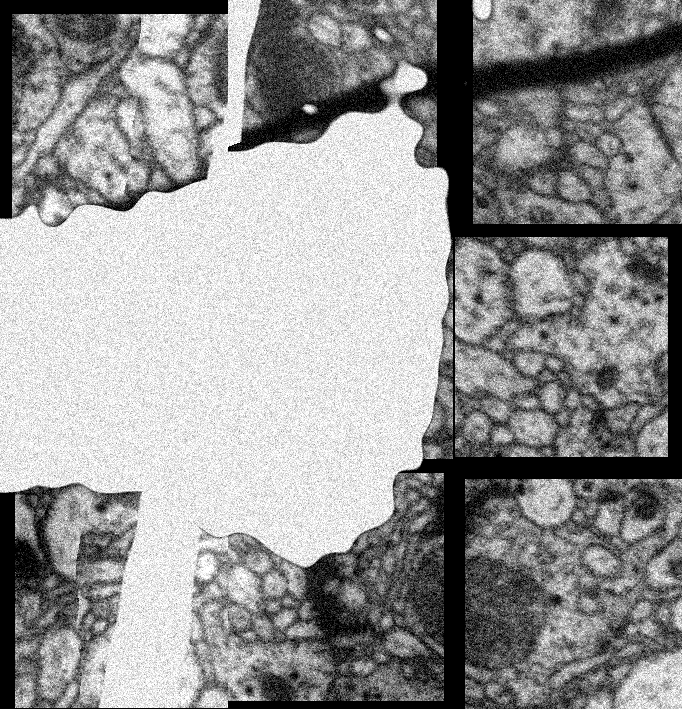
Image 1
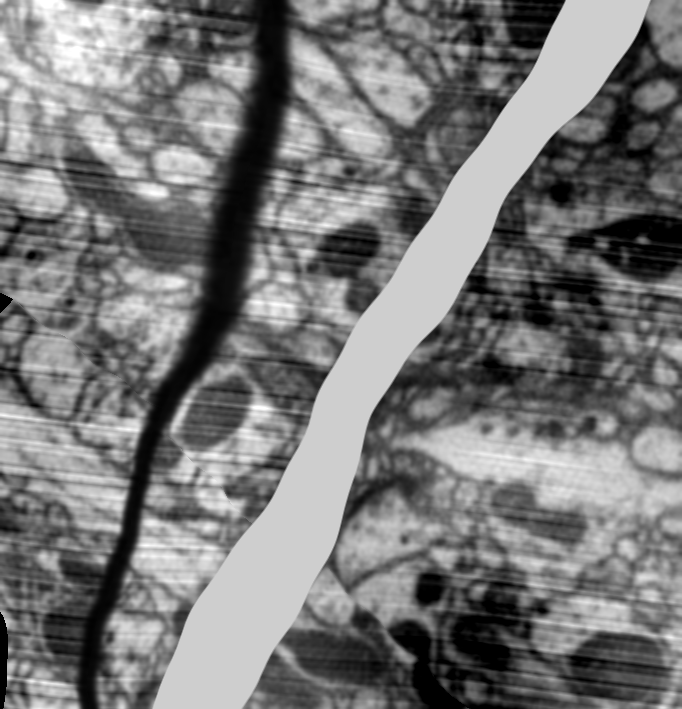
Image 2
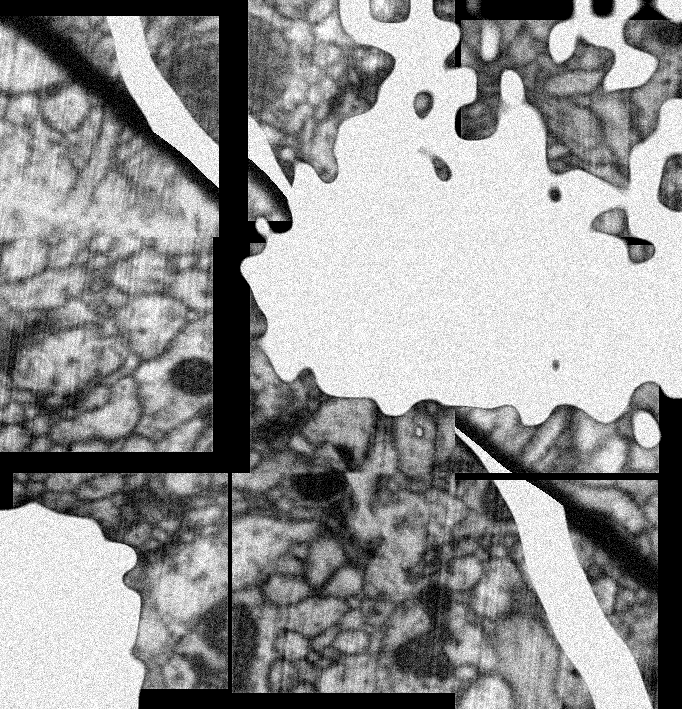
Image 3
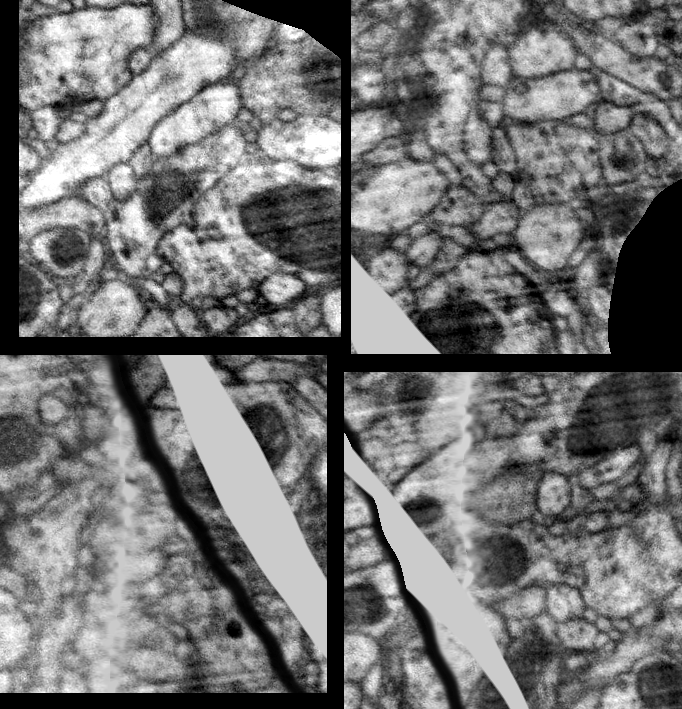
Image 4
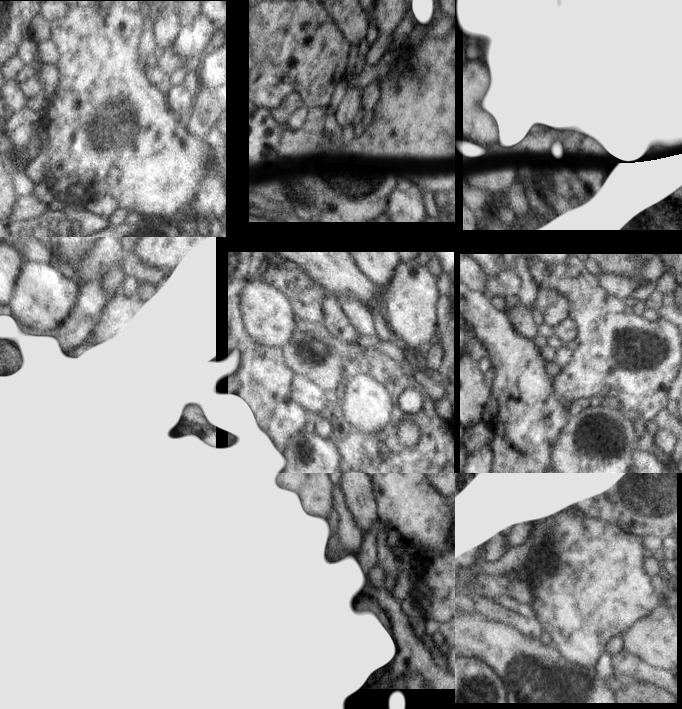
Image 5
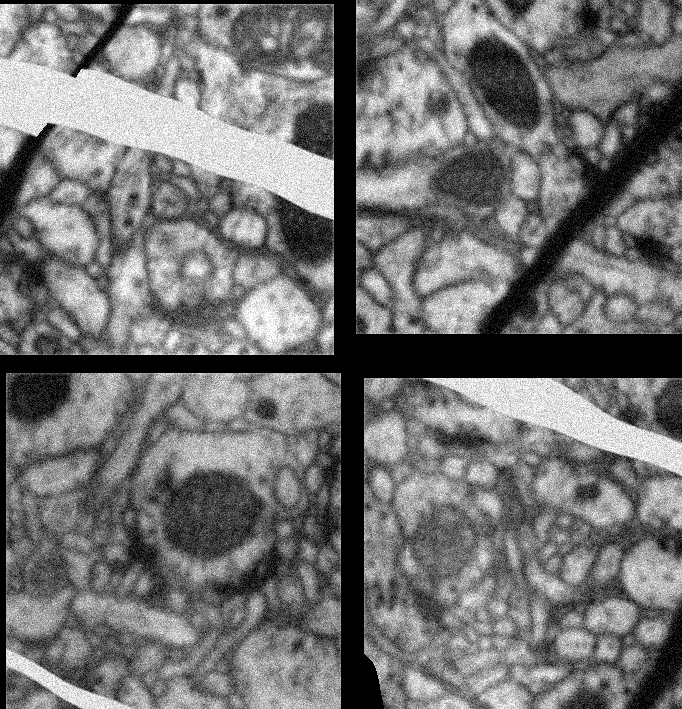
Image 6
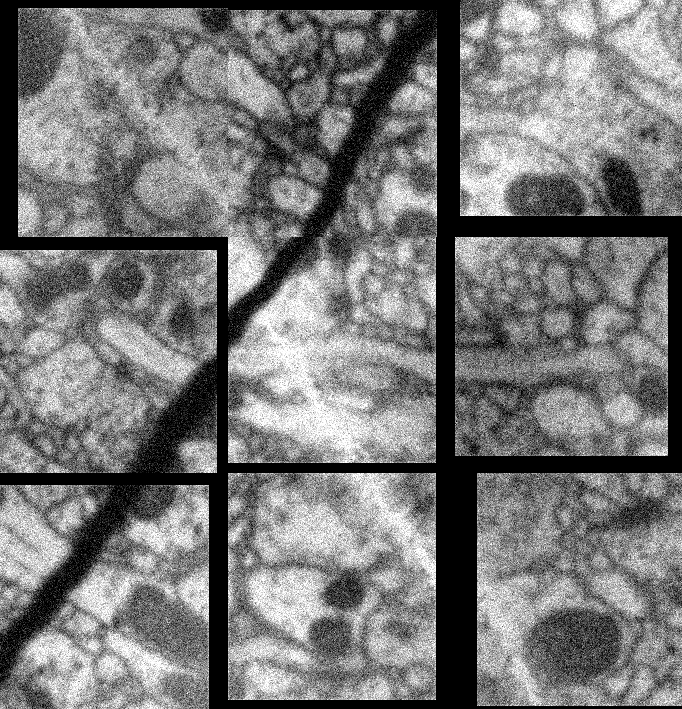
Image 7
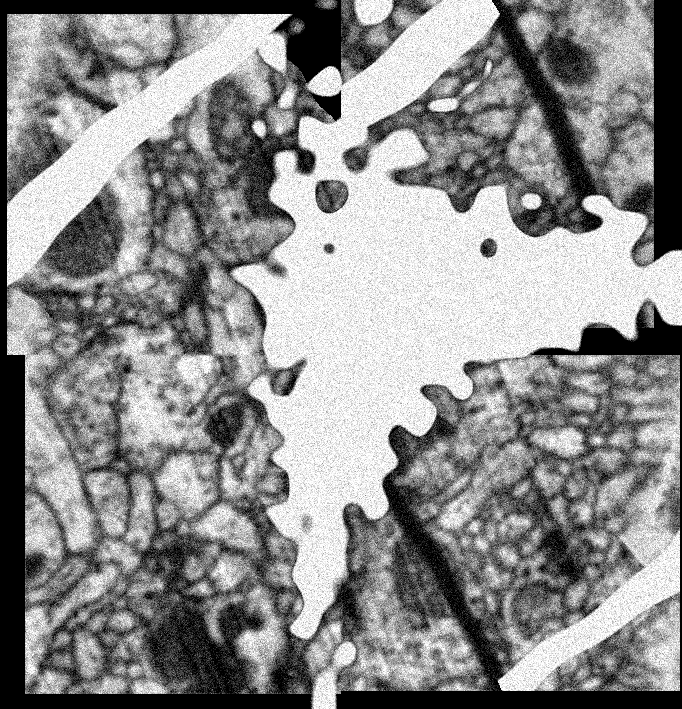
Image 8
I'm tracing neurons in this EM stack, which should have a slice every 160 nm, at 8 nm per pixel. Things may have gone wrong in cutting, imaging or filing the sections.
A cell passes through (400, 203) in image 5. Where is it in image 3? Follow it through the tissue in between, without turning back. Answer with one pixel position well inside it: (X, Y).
(459, 574)

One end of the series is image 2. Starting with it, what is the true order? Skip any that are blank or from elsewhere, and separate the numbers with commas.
2, 7, 4, 6, 3, 8, 1, 5

